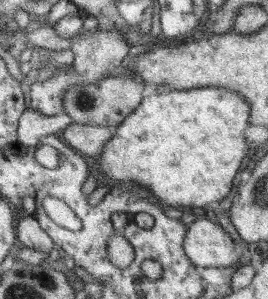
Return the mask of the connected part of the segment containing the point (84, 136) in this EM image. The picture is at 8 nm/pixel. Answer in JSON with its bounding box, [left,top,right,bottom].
[59,124,114,158]

